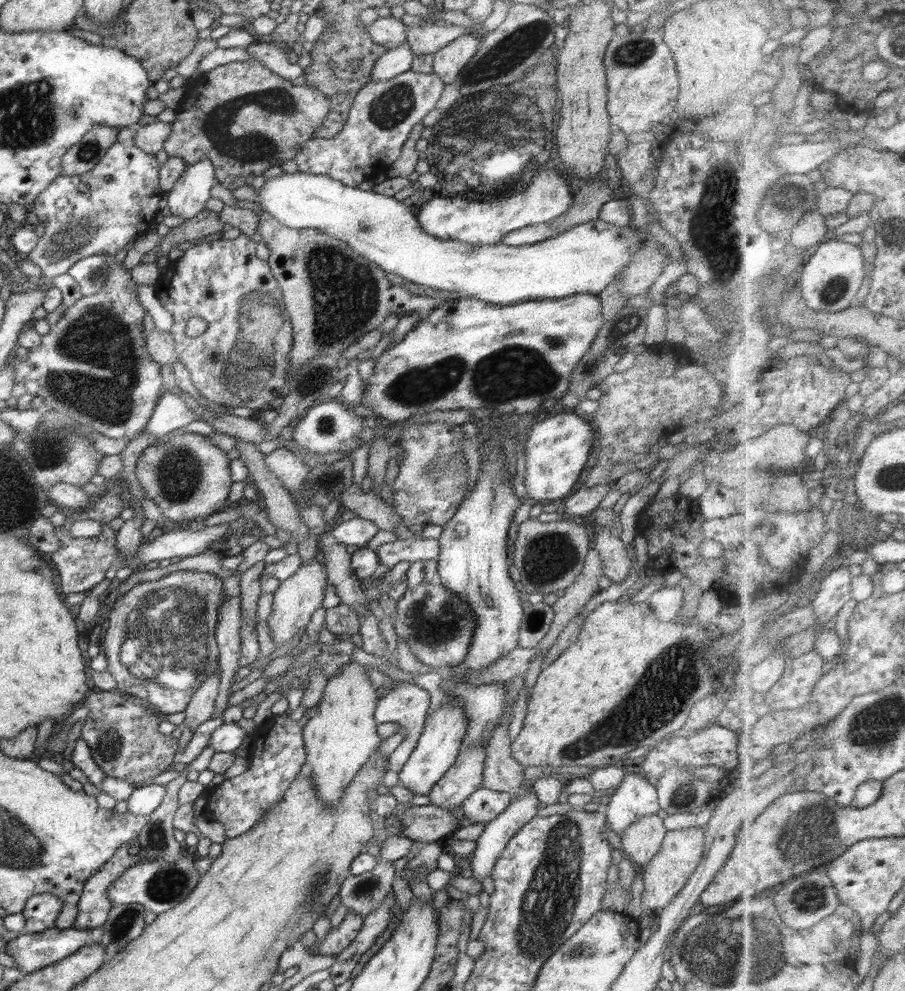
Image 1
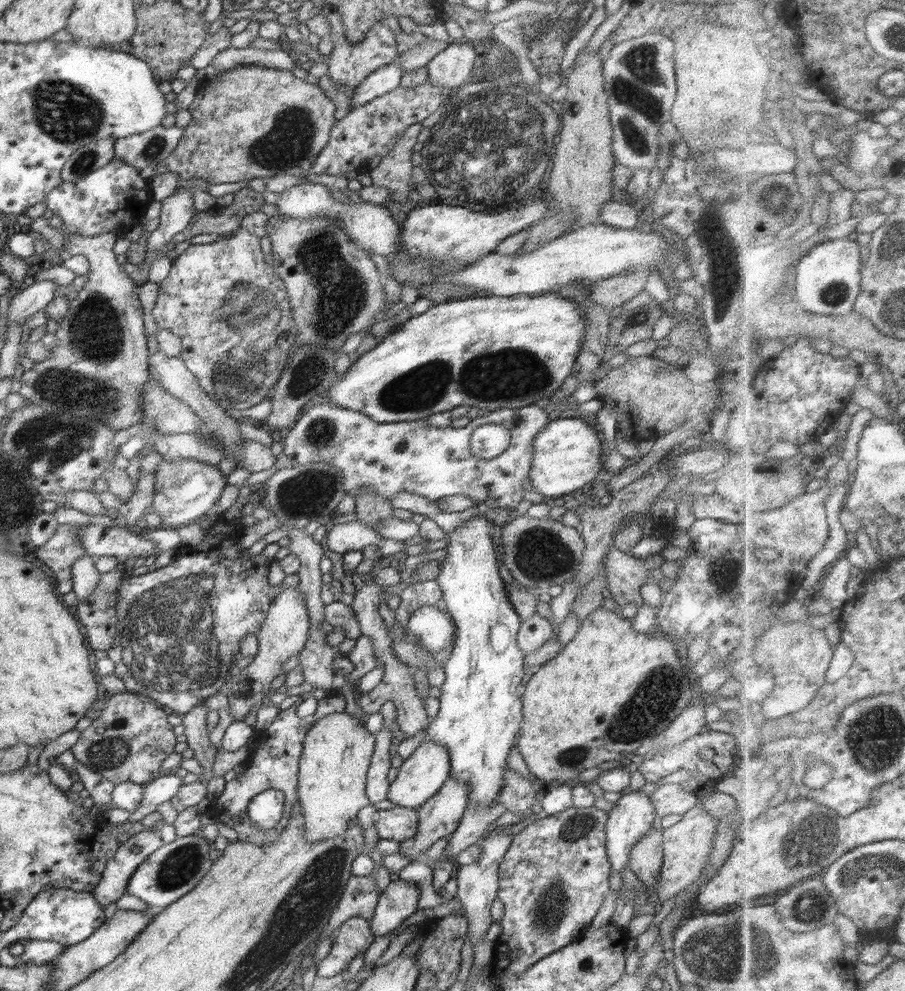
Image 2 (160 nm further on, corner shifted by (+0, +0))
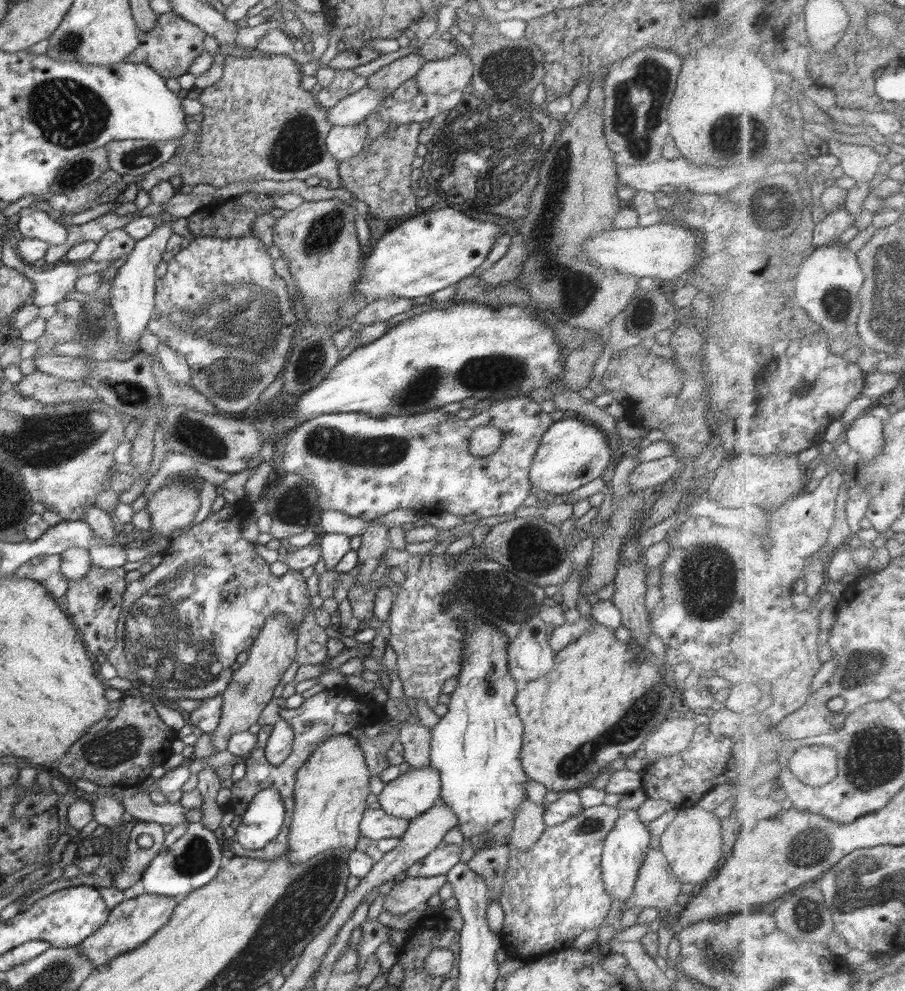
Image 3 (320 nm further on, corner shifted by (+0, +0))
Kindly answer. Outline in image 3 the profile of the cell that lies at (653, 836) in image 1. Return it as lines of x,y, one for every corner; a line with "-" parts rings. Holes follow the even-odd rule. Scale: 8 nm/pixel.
649,846
626,906
656,908
665,916
671,913
673,906
678,905
678,896
683,893
681,884
663,852

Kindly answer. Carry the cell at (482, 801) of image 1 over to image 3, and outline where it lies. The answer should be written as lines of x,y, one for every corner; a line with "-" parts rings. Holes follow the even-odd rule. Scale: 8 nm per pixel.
450,843
442,849
437,848
405,870
406,874
410,878
444,876
455,864
461,862
463,847

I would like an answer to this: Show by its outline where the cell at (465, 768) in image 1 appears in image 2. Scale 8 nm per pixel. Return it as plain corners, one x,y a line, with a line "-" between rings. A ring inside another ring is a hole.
449,777
444,786
432,797
429,798
422,806
417,808
418,826
413,837
400,843
398,852
405,854
412,861
423,860
425,852
440,838
450,836
458,825
467,809
467,798
469,793
469,782
462,782
455,778

